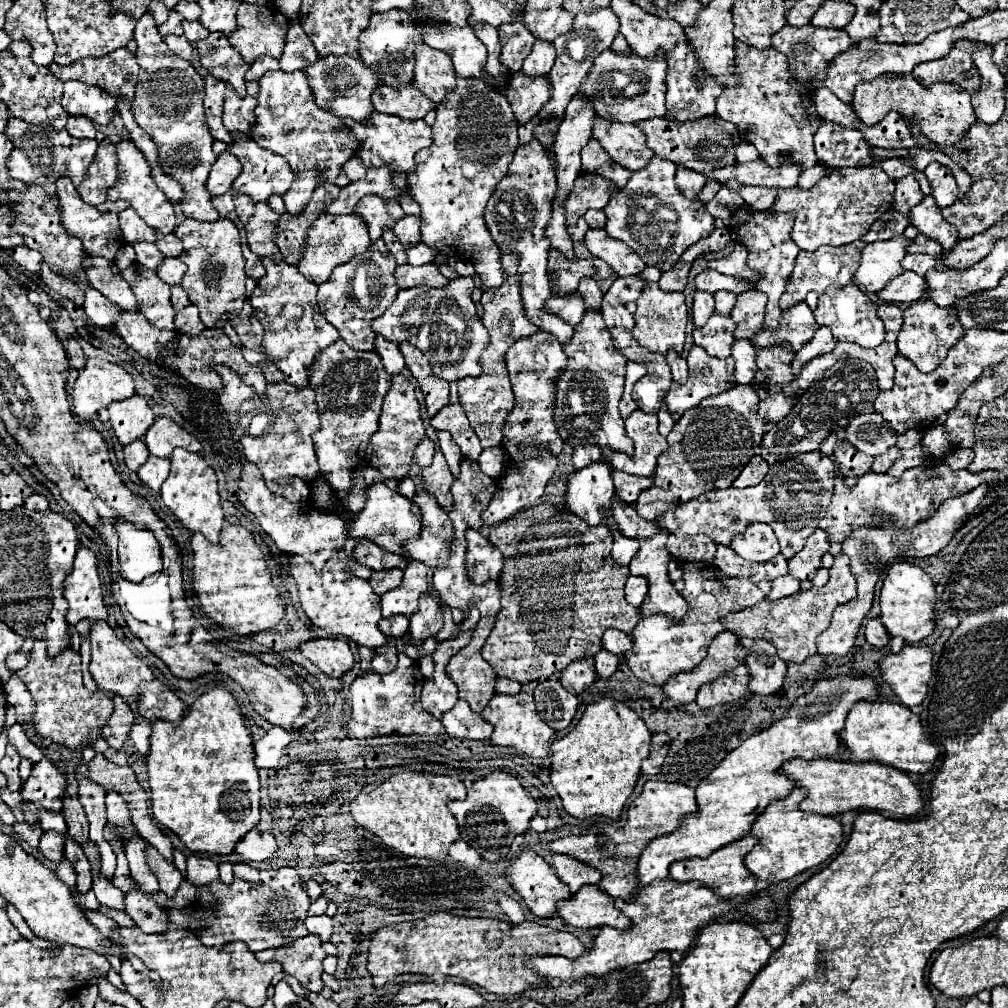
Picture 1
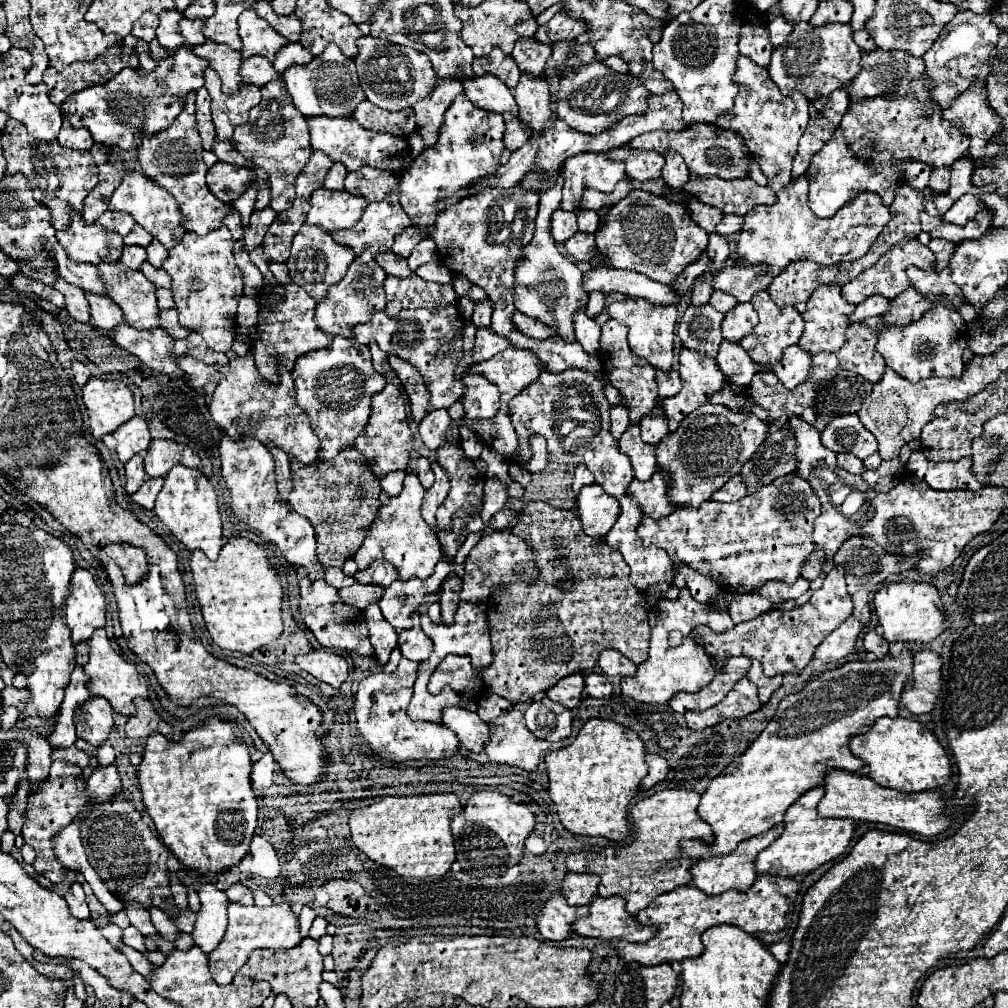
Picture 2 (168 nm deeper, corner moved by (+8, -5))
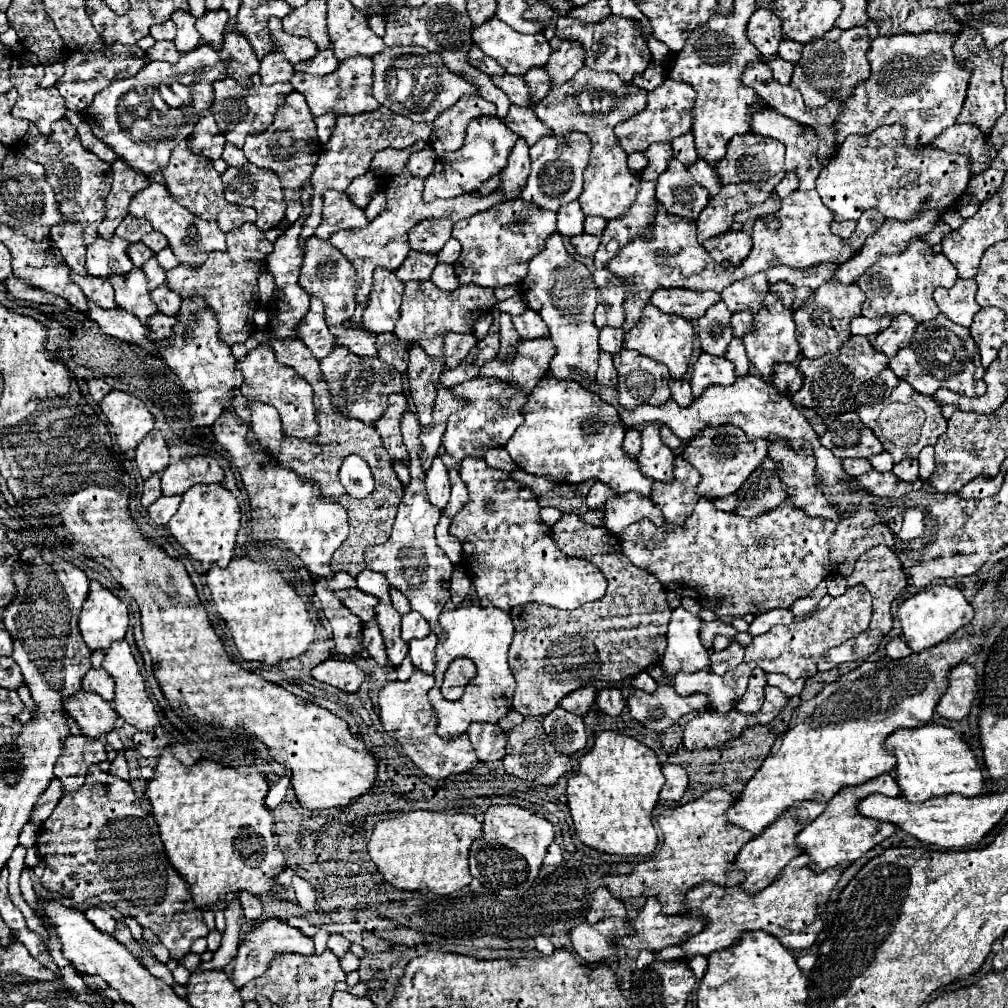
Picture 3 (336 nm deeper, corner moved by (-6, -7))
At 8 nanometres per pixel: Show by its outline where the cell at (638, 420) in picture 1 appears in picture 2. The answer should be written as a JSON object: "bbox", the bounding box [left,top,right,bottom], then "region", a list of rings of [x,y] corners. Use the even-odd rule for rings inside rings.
{"bbox":[619,424,657,482],"region":[[[631,424],[621,440],[619,440],[619,450],[625,452],[629,458],[631,458],[631,464],[633,464],[633,472],[635,472],[635,478],[639,482],[645,482],[653,476],[655,472],[655,466],[657,466],[657,460],[655,460],[655,446],[649,446],[641,440],[639,436],[639,426]]]}

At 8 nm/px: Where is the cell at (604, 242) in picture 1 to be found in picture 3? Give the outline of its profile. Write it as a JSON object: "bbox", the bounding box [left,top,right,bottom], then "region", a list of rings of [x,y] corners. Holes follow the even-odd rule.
{"bbox":[571,234,601,258],"region":[[[579,234],[579,236],[571,238],[571,244],[573,244],[575,252],[579,256],[589,256],[589,258],[595,256],[599,242],[601,242],[599,236],[591,236],[591,234]]]}

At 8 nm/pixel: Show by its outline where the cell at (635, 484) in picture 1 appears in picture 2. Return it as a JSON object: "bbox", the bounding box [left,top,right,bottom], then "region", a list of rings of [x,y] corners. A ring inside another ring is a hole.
{"bbox":[629,472,675,518],"region":[[[655,472],[653,478],[647,482],[633,480],[629,484],[629,498],[637,500],[637,504],[641,506],[641,510],[647,516],[663,518],[675,510],[675,506],[669,502],[669,498],[665,494],[667,480],[669,478],[663,472]]]}

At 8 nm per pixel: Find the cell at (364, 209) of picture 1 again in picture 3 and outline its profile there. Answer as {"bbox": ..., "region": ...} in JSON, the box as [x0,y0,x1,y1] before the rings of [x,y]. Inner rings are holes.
{"bbox":[331,168,505,324],"region":[[[403,168],[399,174],[393,174],[387,182],[385,188],[385,196],[387,196],[387,206],[385,210],[373,220],[369,222],[365,228],[355,228],[355,230],[339,230],[331,236],[331,244],[335,248],[339,248],[339,252],[343,252],[343,256],[353,264],[355,272],[357,272],[357,280],[355,280],[355,314],[353,314],[353,322],[361,324],[361,316],[363,316],[363,308],[367,306],[369,300],[369,292],[371,292],[371,284],[373,284],[373,270],[377,266],[387,268],[387,270],[397,270],[403,260],[409,254],[409,244],[407,244],[407,232],[421,220],[440,219],[443,216],[451,218],[453,222],[469,218],[477,212],[485,212],[487,208],[493,208],[495,204],[503,202],[505,194],[501,190],[495,190],[489,196],[479,196],[477,192],[459,196],[459,198],[451,198],[451,200],[433,200],[433,202],[425,202],[423,196],[423,178],[413,176],[407,168]]]}

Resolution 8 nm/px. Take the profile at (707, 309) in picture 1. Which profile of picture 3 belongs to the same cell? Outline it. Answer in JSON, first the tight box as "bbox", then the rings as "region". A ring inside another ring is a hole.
{"bbox":[703,230,753,266],"region":[[[728,230],[715,238],[709,238],[703,246],[715,262],[729,262],[733,266],[739,266],[749,256],[753,240],[742,231]]]}

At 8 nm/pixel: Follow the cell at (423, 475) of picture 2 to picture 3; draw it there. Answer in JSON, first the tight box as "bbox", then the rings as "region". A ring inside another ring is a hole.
{"bbox":[425,456,451,512],"region":[[[439,456],[433,460],[433,466],[425,476],[425,486],[427,486],[427,494],[429,494],[431,504],[439,512],[443,512],[443,508],[447,508],[447,504],[449,504],[451,484],[449,484],[449,478],[447,478],[447,468],[441,462]]]}

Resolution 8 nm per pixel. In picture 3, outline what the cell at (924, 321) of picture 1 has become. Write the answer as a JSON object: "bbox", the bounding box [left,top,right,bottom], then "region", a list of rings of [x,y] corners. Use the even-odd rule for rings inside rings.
{"bbox":[889,314,985,396],"region":[[[939,314],[937,318],[919,324],[911,344],[897,352],[897,356],[889,362],[889,368],[899,380],[905,380],[921,394],[935,394],[939,388],[949,388],[963,396],[981,396],[985,392],[985,382],[977,382],[973,376],[973,352],[975,342],[969,330],[951,322],[945,314]]]}

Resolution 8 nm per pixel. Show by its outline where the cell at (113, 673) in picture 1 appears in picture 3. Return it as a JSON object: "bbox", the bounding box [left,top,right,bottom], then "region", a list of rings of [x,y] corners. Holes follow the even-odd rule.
{"bbox":[103,640,159,732],"region":[[[119,640],[115,644],[111,644],[111,648],[105,652],[105,660],[103,660],[103,668],[113,676],[115,680],[115,700],[113,700],[113,706],[115,706],[115,712],[131,726],[135,726],[137,730],[141,732],[153,732],[155,726],[159,724],[159,716],[157,716],[157,710],[155,710],[155,704],[153,700],[149,698],[147,690],[145,690],[145,680],[139,672],[139,666],[129,650],[129,644],[127,640]]]}

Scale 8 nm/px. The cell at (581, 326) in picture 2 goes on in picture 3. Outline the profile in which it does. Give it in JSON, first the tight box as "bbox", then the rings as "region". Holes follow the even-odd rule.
{"bbox":[597,352,617,388],"region":[[[601,352],[601,358],[599,358],[597,382],[599,382],[599,386],[615,386],[617,388],[617,370],[613,366],[613,358],[605,352]]]}

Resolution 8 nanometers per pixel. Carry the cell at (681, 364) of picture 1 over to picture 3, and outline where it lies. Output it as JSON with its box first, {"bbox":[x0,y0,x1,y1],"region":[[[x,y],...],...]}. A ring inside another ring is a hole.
{"bbox":[669,380,693,408],"region":[[[671,380],[669,384],[673,400],[677,400],[679,406],[687,408],[693,402],[693,394],[691,394],[691,384],[687,380]]]}

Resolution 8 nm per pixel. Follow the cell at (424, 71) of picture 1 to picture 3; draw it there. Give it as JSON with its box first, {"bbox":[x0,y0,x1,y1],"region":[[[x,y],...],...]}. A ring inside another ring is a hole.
{"bbox":[429,96,495,156],"region":[[[463,96],[455,106],[439,114],[429,144],[439,156],[455,152],[463,146],[467,124],[479,116],[495,116],[495,112],[495,104],[483,100],[481,96]]]}

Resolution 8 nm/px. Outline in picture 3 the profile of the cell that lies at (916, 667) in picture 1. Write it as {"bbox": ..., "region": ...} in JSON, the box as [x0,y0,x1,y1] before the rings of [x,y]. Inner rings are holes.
{"bbox":[937,662,977,720],"region":[[[967,662],[955,666],[949,676],[949,688],[937,704],[937,714],[949,720],[963,720],[977,698],[975,668]]]}

